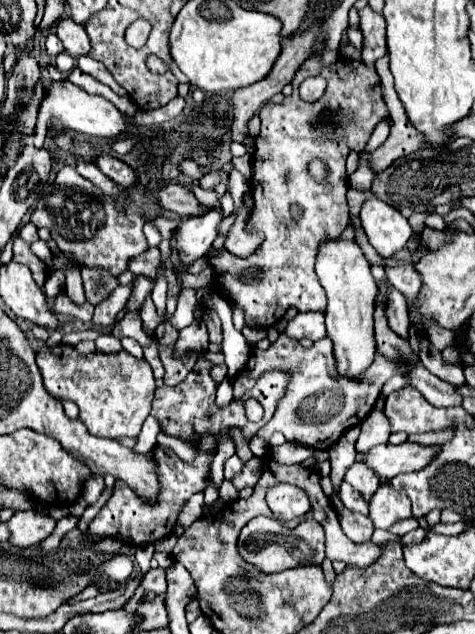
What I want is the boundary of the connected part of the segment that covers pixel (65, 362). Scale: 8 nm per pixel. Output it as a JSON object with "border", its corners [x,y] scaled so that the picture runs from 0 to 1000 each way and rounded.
{"border":[[[91,544],[86,554],[78,557],[78,576],[91,591],[91,604],[99,617],[120,626],[120,629],[149,629],[166,642],[166,661],[187,674],[187,680],[204,689],[225,689],[225,692],[255,692],[255,689],[288,689],[301,664],[309,661],[318,648],[318,632],[326,620],[326,598],[314,573],[305,566],[284,566],[267,554],[255,557],[196,557],[196,560],[166,560],[154,547],[141,547],[141,563],[133,560],[137,544],[120,547],[99,547]]]}

